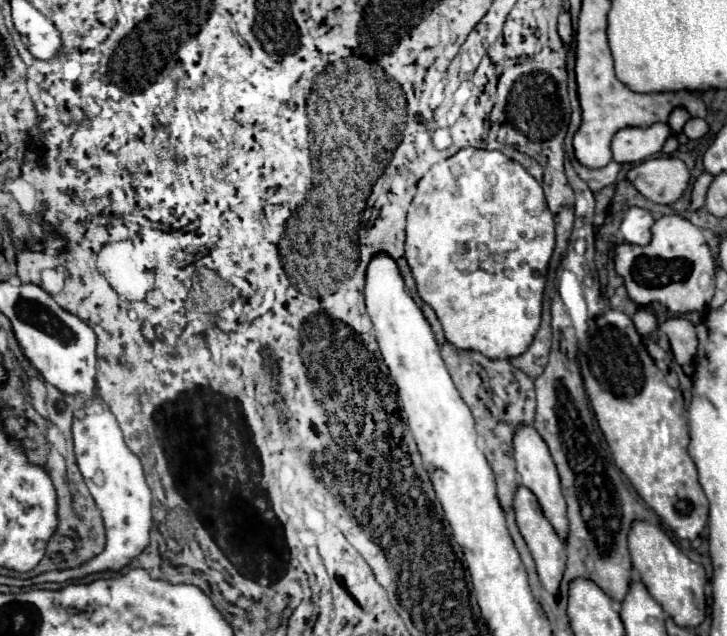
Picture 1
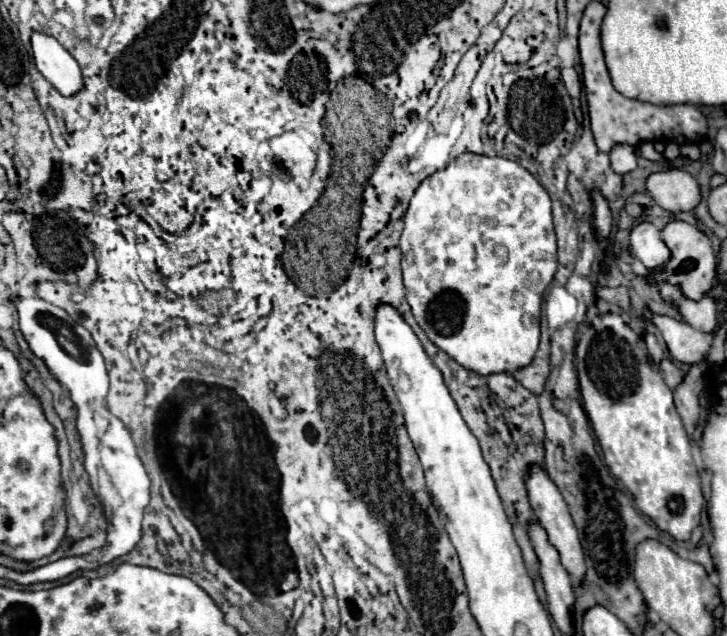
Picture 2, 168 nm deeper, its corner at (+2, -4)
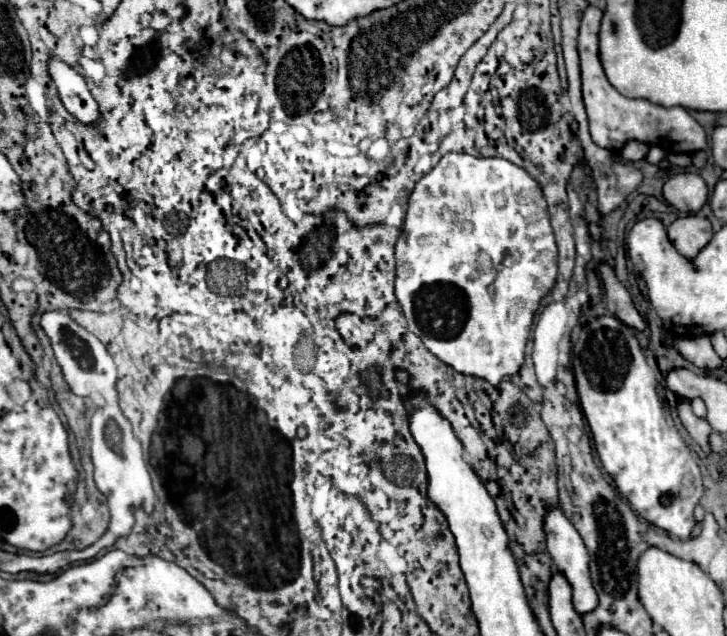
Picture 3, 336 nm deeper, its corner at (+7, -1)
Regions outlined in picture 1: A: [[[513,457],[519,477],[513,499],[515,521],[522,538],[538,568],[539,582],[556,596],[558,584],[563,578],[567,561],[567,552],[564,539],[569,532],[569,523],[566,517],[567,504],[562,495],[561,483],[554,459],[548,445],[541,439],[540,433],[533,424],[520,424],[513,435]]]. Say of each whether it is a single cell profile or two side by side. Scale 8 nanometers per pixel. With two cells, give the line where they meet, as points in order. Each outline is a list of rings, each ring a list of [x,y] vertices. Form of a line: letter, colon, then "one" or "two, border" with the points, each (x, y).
A: two, border (519, 485), (527, 487), (533, 493), (540, 506), (540, 511), (556, 533), (563, 539)

